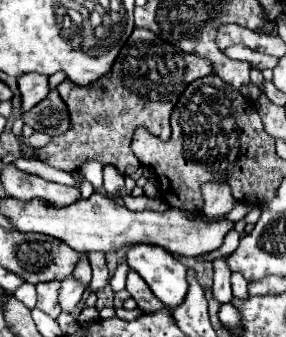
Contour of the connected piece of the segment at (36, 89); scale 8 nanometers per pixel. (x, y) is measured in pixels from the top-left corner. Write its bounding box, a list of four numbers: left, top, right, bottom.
[18,74,50,110]

